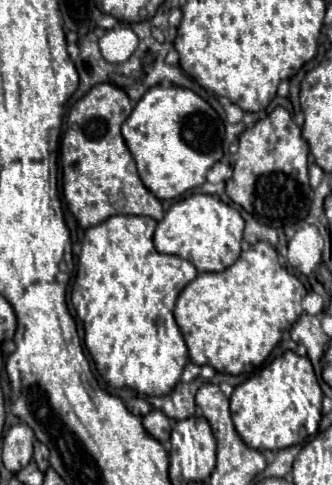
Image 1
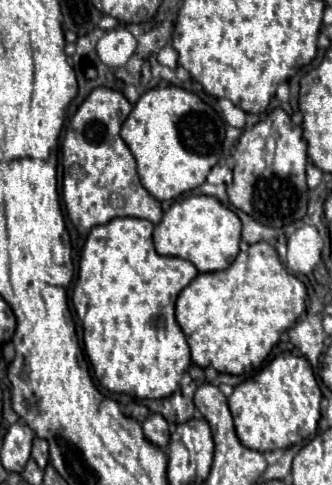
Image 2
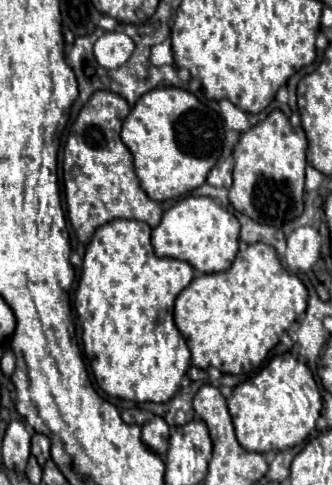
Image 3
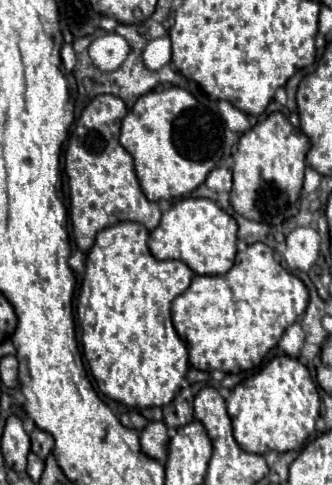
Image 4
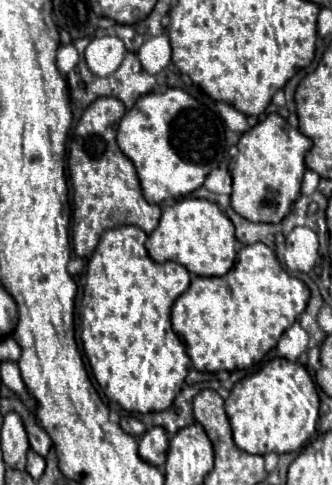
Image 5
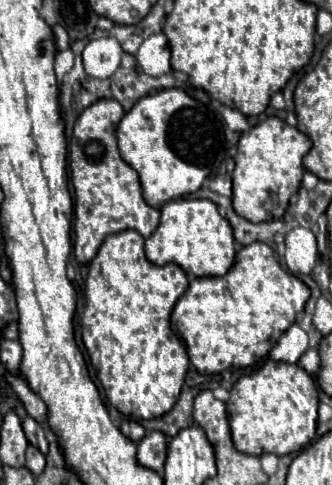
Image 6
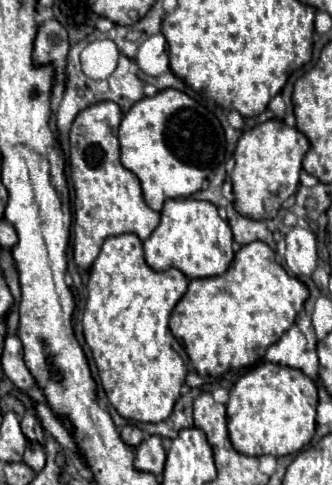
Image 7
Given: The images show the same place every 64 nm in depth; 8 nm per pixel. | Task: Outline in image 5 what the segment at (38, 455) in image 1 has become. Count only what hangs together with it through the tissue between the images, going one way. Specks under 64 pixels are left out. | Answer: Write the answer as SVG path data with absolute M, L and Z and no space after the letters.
M30 424L30 426L26 428L26 432L28 432L28 440L30 440L32 450L34 450L36 454L40 454L40 456L46 456L48 450L52 448L52 440L50 440L50 436L46 434L46 430L44 430L42 426L38 426L38 424Z

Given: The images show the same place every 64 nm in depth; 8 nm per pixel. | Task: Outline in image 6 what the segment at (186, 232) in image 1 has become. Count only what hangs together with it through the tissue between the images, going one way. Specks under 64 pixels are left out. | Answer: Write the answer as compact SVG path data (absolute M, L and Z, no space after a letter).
M180 198L166 202L160 210L160 224L146 238L146 258L152 264L164 266L168 262L176 262L188 276L224 276L230 270L236 254L232 226L224 216L220 216L214 202Z

